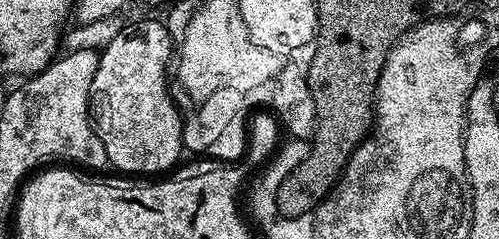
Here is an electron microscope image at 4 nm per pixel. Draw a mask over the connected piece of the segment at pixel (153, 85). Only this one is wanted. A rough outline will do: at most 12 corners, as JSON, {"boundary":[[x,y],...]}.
{"boundary":[[125,24],[91,100],[108,165],[164,175],[184,149],[174,41]]}

